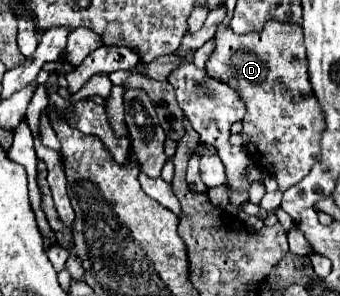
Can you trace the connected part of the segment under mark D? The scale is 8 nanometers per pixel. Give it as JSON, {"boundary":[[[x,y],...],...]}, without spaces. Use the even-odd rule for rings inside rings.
{"boundary":[[[268,21],[262,33],[250,35],[236,35],[224,23],[218,25],[216,31],[216,51],[210,55],[206,63],[206,71],[210,77],[228,83],[230,87],[238,89],[242,101],[248,107],[246,117],[242,119],[242,139],[248,155],[252,157],[254,165],[260,165],[268,175],[272,175],[278,183],[278,191],[284,193],[298,181],[302,181],[314,163],[320,161],[320,133],[324,127],[320,105],[312,93],[306,69],[306,49],[302,43],[302,27],[296,23],[278,23]]]}

